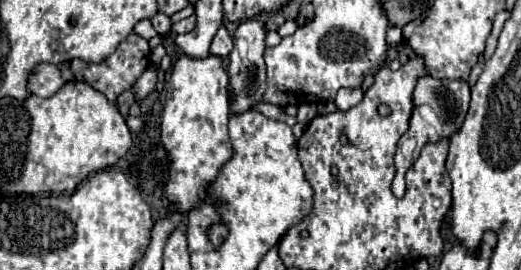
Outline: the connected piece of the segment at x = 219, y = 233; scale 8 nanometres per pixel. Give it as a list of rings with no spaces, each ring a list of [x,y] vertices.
[[[215,223],[215,227],[207,229],[207,237],[211,239],[211,243],[215,247],[219,247],[219,243],[223,243],[223,239],[227,239],[227,235],[229,235],[229,231],[227,231],[225,223]]]

